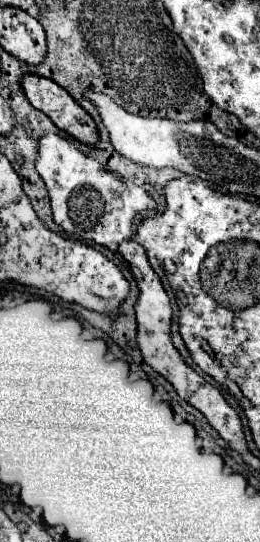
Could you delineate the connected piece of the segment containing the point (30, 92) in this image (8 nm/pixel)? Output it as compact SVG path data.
M25 74L25 78L21 78L21 88L31 106L47 114L59 130L71 134L83 144L97 144L97 126L93 118L89 118L67 90L53 80L35 74Z

